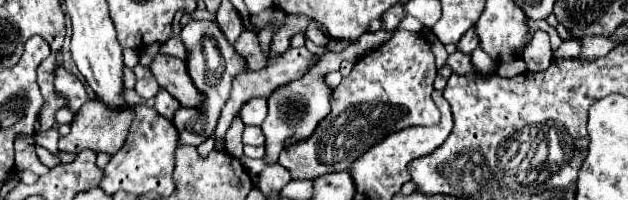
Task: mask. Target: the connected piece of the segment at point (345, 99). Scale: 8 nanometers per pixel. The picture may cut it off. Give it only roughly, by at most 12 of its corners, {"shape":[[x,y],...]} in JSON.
{"shape":[[398,28],[354,62],[330,114],[282,150],[294,180],[348,170],[392,132],[438,124],[436,66]]}

